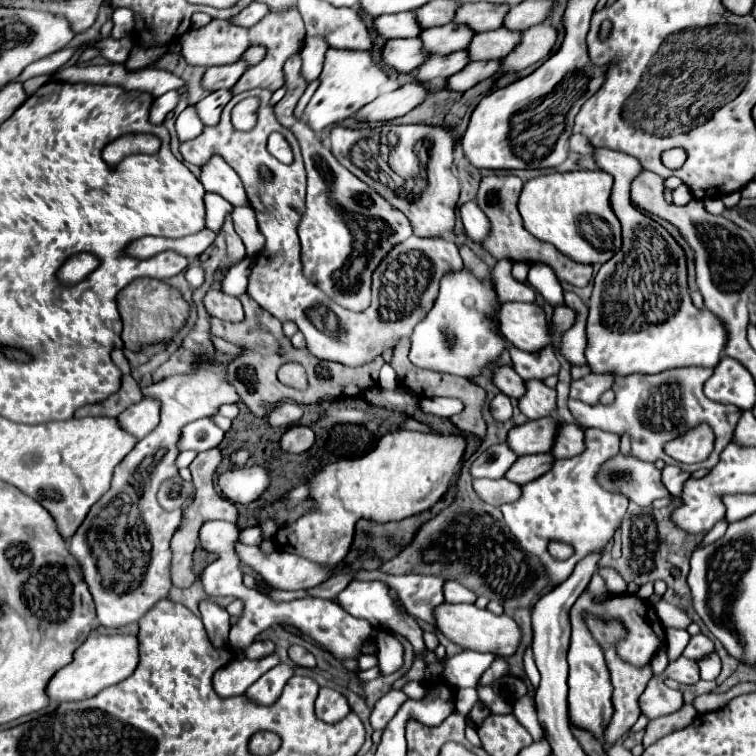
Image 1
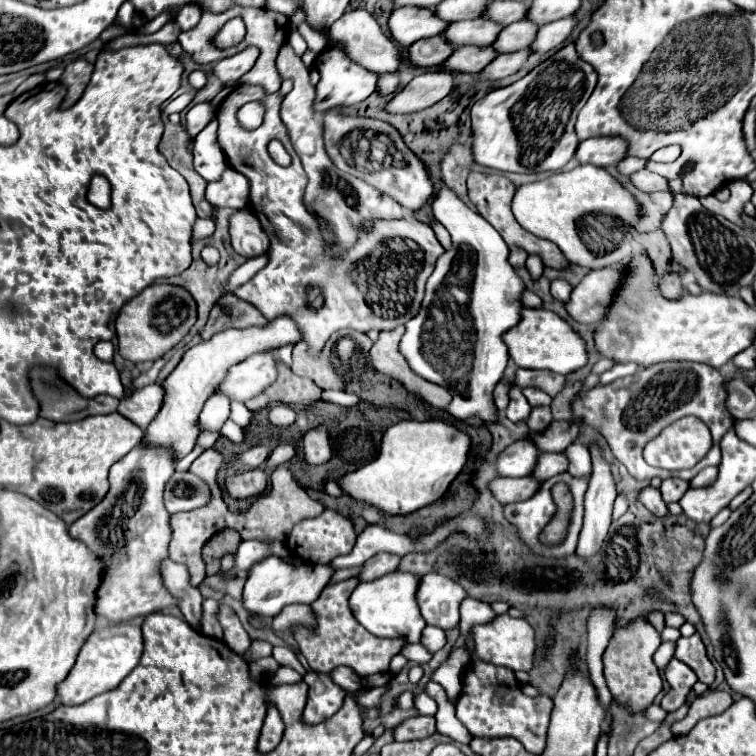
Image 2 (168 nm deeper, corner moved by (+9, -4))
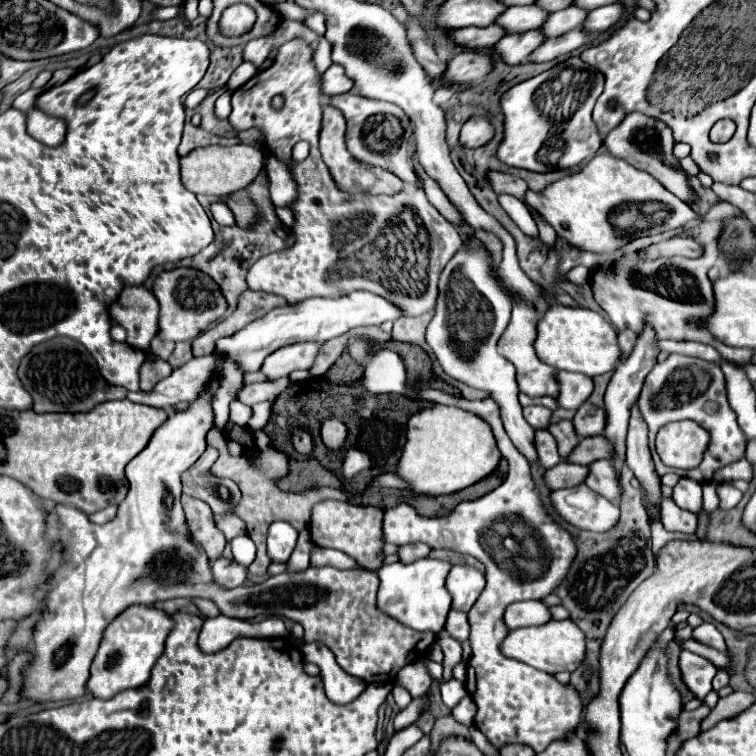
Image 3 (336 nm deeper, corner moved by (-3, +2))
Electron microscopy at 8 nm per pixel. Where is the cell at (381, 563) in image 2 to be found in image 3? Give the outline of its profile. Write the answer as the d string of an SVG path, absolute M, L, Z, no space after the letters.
M408 543L408 545L400 547L398 555L400 555L400 561L402 561L402 563L412 563L412 561L416 561L416 559L428 557L430 551L432 551L432 547L426 545L426 543Z

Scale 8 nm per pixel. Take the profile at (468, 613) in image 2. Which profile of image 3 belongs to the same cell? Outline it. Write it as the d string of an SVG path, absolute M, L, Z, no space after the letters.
M520 601L508 605L504 613L504 621L508 629L520 629L520 627L532 627L532 625L544 625L552 619L550 607L544 601Z

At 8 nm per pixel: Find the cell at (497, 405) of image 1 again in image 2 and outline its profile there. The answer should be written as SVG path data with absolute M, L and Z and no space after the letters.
M500 381L500 383L496 385L496 389L494 389L494 403L496 403L498 411L504 411L506 405L508 405L508 387L510 387L510 385L512 385L512 383L508 383L508 381Z

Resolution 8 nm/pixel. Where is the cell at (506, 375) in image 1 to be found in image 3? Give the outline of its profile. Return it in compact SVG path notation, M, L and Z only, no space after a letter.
M532 405L532 407L524 407L524 417L534 429L548 429L552 411L542 405Z

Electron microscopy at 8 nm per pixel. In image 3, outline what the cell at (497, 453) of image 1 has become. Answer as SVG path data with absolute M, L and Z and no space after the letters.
M542 429L536 433L536 449L538 449L538 459L540 465L544 469L550 469L554 465L560 463L560 455L558 455L558 447L556 447L556 439L552 437L550 431Z

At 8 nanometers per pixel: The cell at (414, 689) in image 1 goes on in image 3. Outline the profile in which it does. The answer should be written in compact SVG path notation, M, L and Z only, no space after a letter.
M454 677L448 679L448 681L444 681L444 683L440 685L440 691L442 691L442 701L444 701L448 707L456 707L456 705L460 703L460 699L462 699L464 695L468 695L464 683L458 681L458 679L454 679Z

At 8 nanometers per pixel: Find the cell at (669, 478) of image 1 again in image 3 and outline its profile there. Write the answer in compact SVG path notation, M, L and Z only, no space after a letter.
M682 477L674 487L672 499L684 511L690 511L694 515L702 513L702 485L698 481Z

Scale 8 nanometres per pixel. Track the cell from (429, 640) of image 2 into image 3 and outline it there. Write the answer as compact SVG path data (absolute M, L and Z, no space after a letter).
M452 609L452 613L448 615L448 621L446 621L446 631L458 639L458 641L466 641L468 635L470 635L470 623L468 623L468 615L464 611L458 611L458 609Z

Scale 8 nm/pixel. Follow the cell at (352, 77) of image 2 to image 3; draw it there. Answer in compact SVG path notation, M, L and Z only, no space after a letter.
M332 63L332 65L328 67L328 71L324 73L324 77L322 77L322 93L324 93L326 97L338 95L338 93L348 93L352 87L354 87L354 85L352 85L352 81L346 77L342 65Z

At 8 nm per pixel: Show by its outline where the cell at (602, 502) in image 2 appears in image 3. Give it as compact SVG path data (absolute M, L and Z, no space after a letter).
M644 325L644 329L638 333L638 339L636 339L636 345L632 349L632 353L628 355L626 361L622 361L618 365L618 369L614 371L612 375L612 381L606 389L606 395L604 395L604 403L606 403L606 413L608 413L608 423L606 423L606 431L604 435L612 441L612 445L616 445L616 459L614 459L614 467L616 471L622 469L624 465L624 433L628 431L628 419L630 419L630 413L628 409L632 407L632 403L636 401L636 397L640 395L640 389L642 389L642 383L646 379L646 375L650 373L650 369L656 365L656 357L658 357L660 349L658 349L658 339L656 339L656 333L650 325Z

